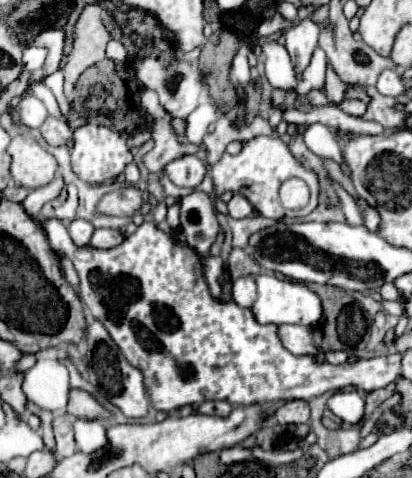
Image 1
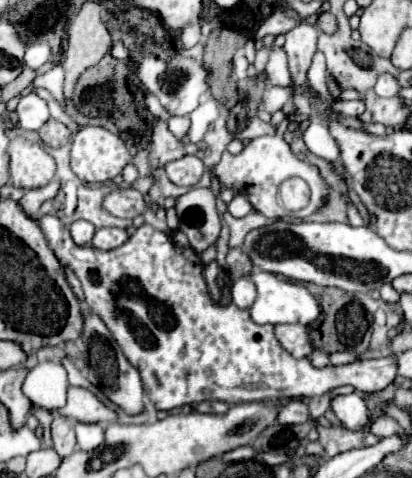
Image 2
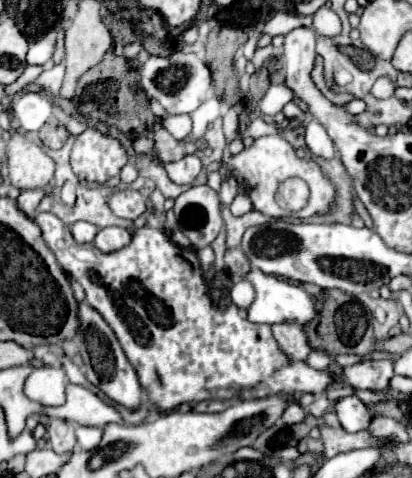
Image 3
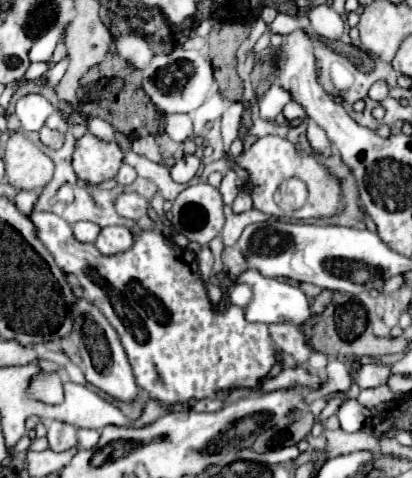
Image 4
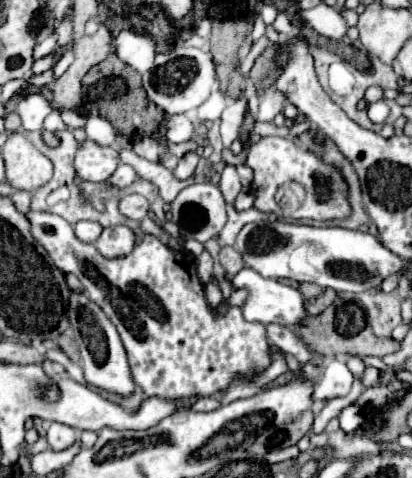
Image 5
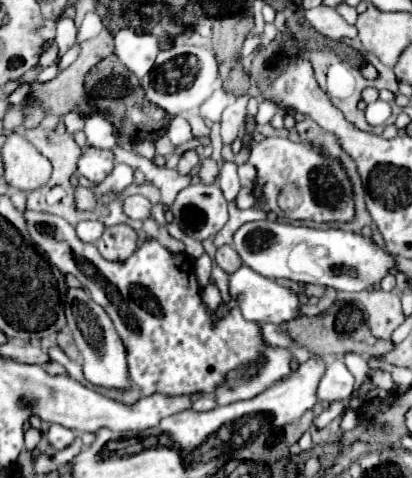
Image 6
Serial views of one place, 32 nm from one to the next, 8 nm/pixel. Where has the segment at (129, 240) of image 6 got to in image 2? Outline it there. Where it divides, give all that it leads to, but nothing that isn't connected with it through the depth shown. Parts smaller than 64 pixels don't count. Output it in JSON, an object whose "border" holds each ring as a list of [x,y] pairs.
{"border":[[[100,228],[100,230],[96,230],[92,244],[98,250],[112,250],[112,248],[118,248],[120,244],[124,244],[128,238],[130,238],[128,232],[122,228]]]}

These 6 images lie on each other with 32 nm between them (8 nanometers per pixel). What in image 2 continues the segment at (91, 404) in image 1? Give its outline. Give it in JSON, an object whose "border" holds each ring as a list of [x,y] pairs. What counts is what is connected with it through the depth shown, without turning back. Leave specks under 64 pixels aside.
{"border":[[[70,386],[66,406],[60,410],[52,410],[52,412],[72,418],[76,422],[86,422],[86,424],[102,424],[102,422],[108,424],[108,422],[118,420],[114,410],[104,406],[90,390],[78,388],[78,386]]]}

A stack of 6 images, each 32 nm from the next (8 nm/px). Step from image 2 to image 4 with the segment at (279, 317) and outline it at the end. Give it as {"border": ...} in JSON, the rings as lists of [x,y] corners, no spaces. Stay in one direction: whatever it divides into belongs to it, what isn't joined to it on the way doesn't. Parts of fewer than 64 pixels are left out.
{"border":[[[246,270],[236,278],[236,284],[248,284],[252,288],[252,300],[244,308],[244,316],[248,322],[282,322],[282,324],[304,324],[310,314],[310,300],[304,296],[304,292],[298,286],[284,284],[276,278],[264,278],[258,270]]]}

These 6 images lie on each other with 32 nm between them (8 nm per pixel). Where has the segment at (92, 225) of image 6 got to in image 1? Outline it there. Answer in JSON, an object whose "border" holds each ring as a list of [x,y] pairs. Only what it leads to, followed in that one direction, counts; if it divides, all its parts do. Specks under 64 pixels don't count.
{"border":[[[74,220],[68,226],[68,232],[70,232],[70,238],[74,240],[76,246],[86,246],[90,242],[90,238],[92,238],[94,226],[88,220]]]}

